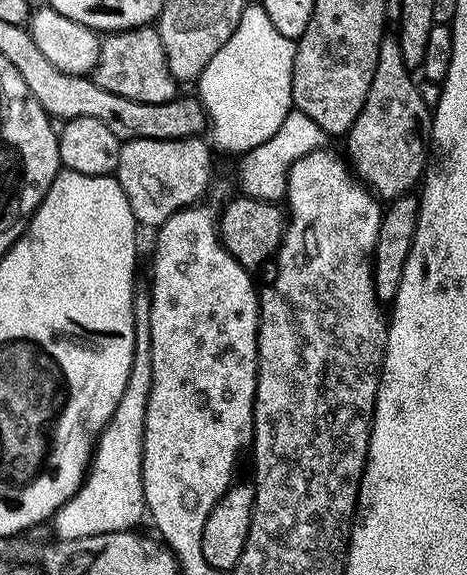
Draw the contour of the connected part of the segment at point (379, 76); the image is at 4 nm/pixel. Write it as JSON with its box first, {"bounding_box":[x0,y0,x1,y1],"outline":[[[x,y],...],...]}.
{"bounding_box":[345,37,433,201],"outline":[[[384,37],[381,41],[381,49],[377,53],[377,69],[373,69],[373,85],[369,85],[369,93],[365,93],[365,105],[361,105],[361,113],[357,113],[357,121],[353,121],[350,131],[345,136],[346,162],[359,182],[370,188],[383,201],[390,201],[414,192],[420,186],[429,162],[433,111],[429,103],[427,107],[411,75],[414,75],[412,68],[407,67],[405,57],[401,57],[398,38]]]}

